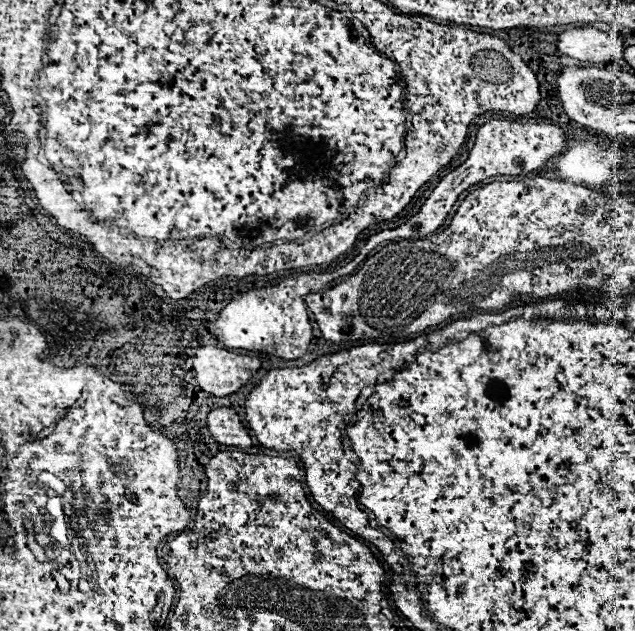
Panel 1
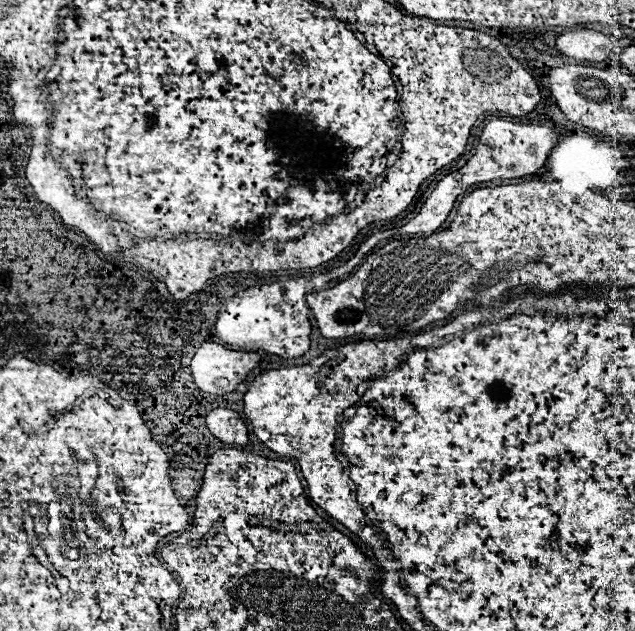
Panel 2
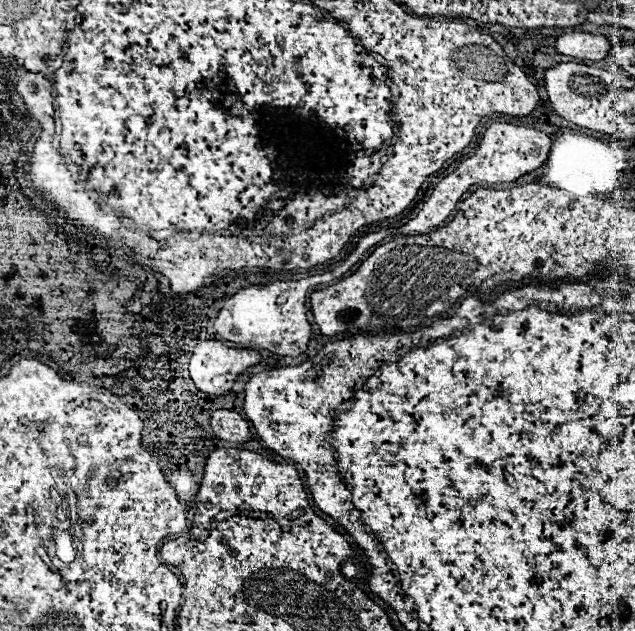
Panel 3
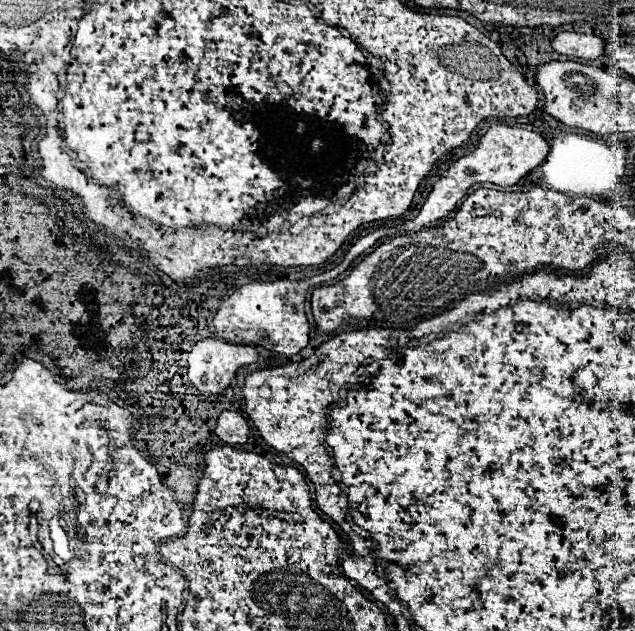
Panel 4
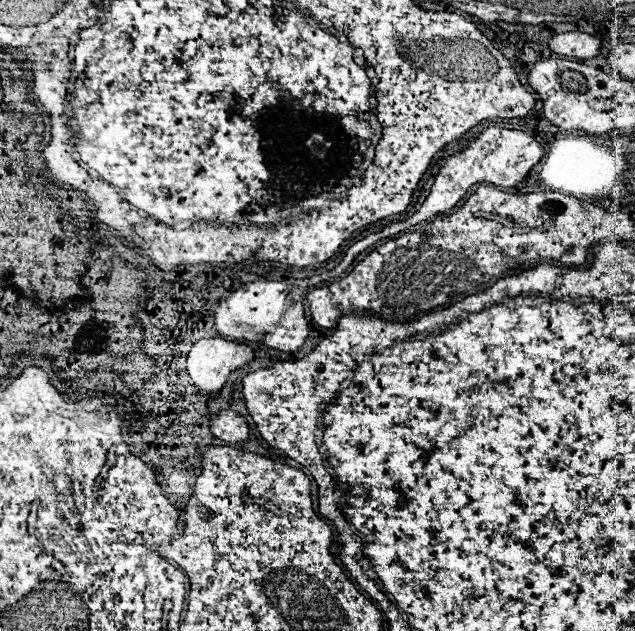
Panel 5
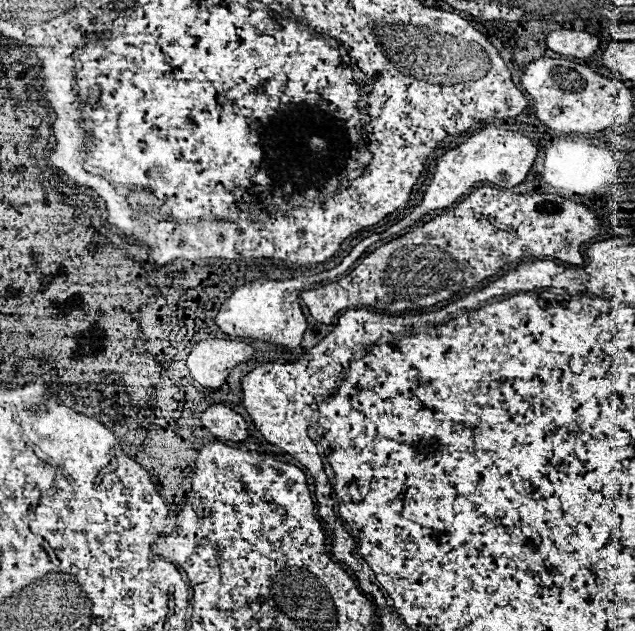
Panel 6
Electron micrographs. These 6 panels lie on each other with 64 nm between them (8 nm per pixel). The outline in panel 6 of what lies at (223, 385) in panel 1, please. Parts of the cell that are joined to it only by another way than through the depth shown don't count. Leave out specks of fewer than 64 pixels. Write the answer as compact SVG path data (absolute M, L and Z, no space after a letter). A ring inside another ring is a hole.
M210 338L198 342L188 354L188 368L196 382L206 388L220 388L234 366L248 360L254 348L244 342Z

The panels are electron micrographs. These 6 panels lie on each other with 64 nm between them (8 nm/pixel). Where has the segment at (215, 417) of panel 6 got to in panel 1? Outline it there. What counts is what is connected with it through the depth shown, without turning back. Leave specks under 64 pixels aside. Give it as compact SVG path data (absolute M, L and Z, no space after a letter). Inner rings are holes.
M216 408L208 414L208 430L212 438L226 446L236 448L250 448L250 434L246 432L240 416L232 408Z

